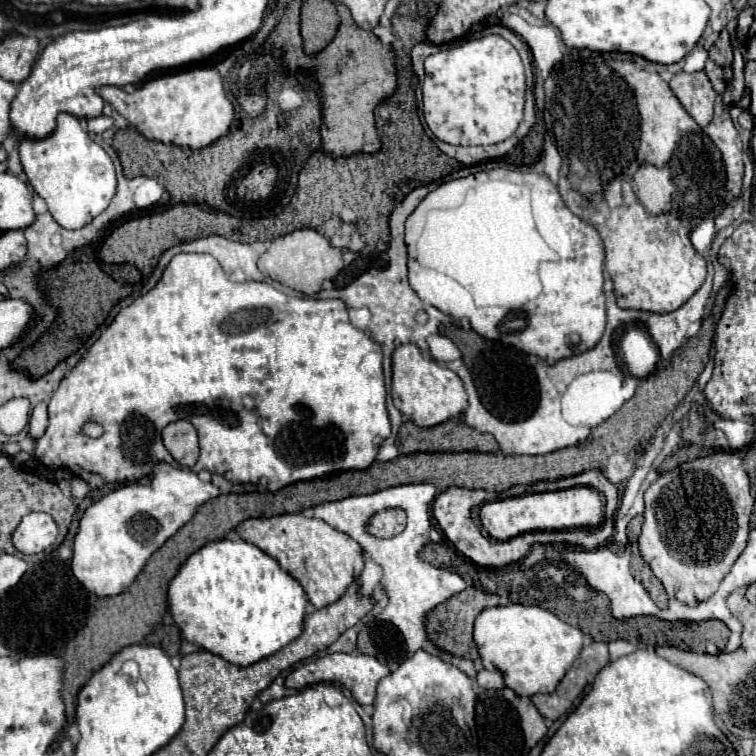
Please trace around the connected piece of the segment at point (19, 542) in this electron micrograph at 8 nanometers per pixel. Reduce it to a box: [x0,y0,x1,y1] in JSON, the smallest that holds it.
[14,513,58,553]

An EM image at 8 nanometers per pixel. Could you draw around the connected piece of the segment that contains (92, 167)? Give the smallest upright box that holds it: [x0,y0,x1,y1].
[20,113,116,229]

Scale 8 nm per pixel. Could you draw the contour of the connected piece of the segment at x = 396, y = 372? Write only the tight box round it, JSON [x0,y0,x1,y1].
[392,345,468,427]

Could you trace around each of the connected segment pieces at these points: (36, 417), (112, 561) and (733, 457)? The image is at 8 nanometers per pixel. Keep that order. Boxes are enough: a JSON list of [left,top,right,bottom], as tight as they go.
[[30,403,48,439],[70,463,218,597],[638,451,748,605]]

